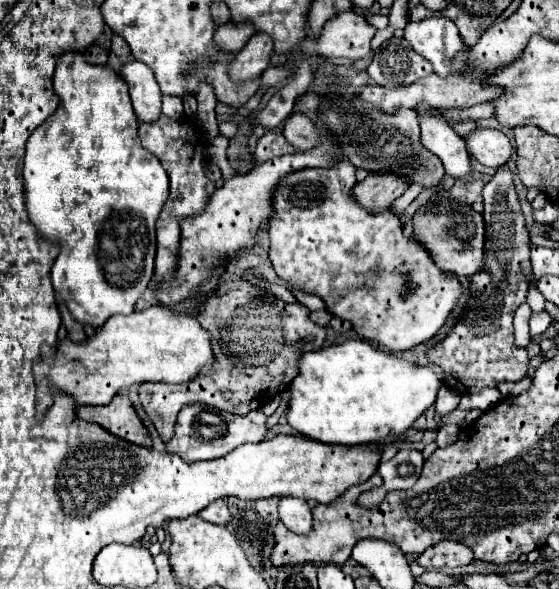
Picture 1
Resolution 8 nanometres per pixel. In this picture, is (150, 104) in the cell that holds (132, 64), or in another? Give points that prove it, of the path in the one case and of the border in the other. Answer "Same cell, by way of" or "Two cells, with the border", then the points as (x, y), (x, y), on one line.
Same cell, by way of (147, 84)

